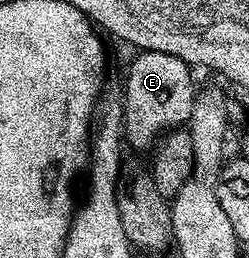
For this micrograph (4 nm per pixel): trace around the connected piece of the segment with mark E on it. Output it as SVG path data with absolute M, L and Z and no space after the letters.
M145 50L134 55L131 67L127 70L127 86L123 90L123 136L128 147L135 150L150 151L161 135L169 130L186 127L191 121L191 113L195 107L197 89L191 79L192 67L177 56L169 56L165 52Z

